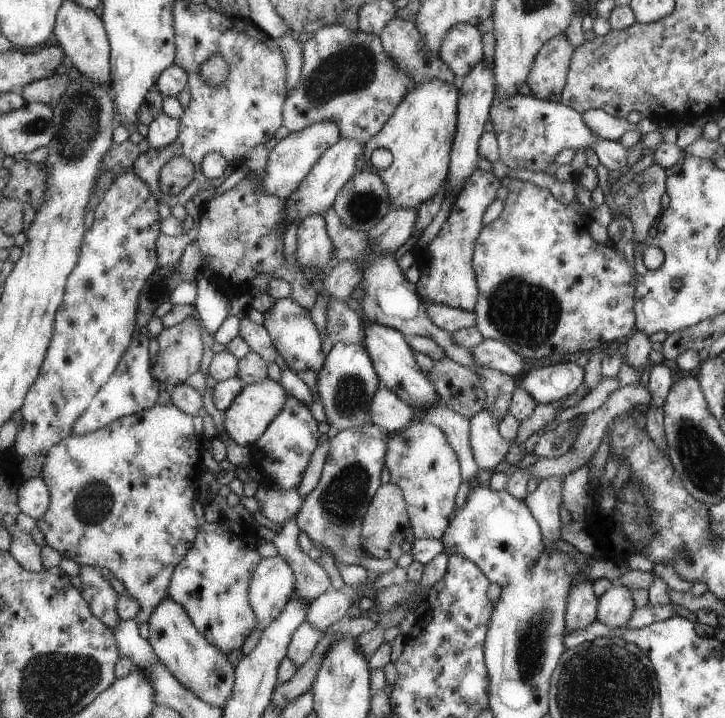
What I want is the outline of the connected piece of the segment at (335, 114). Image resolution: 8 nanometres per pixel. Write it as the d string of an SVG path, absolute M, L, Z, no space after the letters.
M341 24L324 25L302 44L301 74L295 88L288 92L282 111L282 126L289 132L305 129L321 120L331 120L337 124L340 137L353 138L357 142L368 142L384 127L385 122L396 111L405 94L411 89L409 74L395 67L393 59L385 54L383 44L377 34L365 34L358 28L349 30Z

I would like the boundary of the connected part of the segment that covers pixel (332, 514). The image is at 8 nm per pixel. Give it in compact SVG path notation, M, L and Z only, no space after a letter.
M372 423L337 432L329 439L327 456L317 486L303 498L295 514L295 524L301 534L305 534L311 543L315 542L331 550L341 564L358 566L363 554L367 554L361 548L359 538L361 522L376 491L380 489L379 478L387 450L384 439L390 435Z

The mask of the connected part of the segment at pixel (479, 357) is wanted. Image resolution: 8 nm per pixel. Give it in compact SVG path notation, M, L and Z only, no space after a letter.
M483 339L475 348L469 349L469 352L477 366L485 366L516 379L525 363L517 352L492 339Z

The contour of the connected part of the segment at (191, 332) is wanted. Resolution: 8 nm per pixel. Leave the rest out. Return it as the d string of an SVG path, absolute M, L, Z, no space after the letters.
M187 316L175 326L163 327L163 330L157 335L156 340L159 344L157 356L151 360L151 372L153 378L159 380L163 387L175 387L185 383L185 380L197 372L203 359L203 341L201 336L201 326L193 316Z

